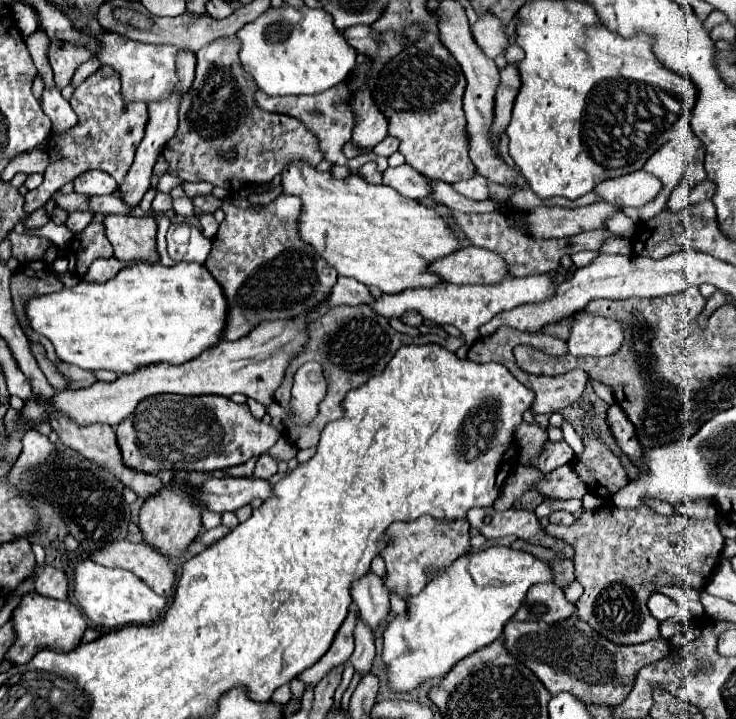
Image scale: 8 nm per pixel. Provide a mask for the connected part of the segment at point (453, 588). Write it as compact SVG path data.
M487 547L469 551L445 571L431 571L419 595L407 597L407 617L395 615L383 631L383 665L391 693L409 693L429 679L441 679L467 655L487 647L521 607L531 585L553 581L547 563L525 551Z

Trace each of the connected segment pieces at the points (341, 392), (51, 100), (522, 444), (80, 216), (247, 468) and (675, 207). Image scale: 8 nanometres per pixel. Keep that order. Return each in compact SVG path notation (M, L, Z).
M339 305L339 307L331 307L323 317L319 317L317 321L313 321L309 325L309 343L307 343L305 351L299 353L291 361L281 387L275 391L275 401L279 405L287 407L287 403L291 399L293 375L307 361L319 361L323 365L329 391L327 391L327 395L325 395L325 399L321 403L321 411L319 411L317 419L311 423L311 427L291 427L287 431L289 439L299 449L315 447L319 443L319 435L321 435L323 427L329 421L335 421L335 419L343 417L341 403L343 403L347 391L365 385L369 381L369 377L385 371L391 355L395 355L395 351L401 345L407 345L407 343L415 343L415 341L409 339L409 337L405 337L405 335L401 335L399 331L395 331L383 315L371 311L371 307L367 307L367 305L357 305L357 307Z
M51 87L51 89L43 91L43 95L41 95L41 109L51 119L53 133L67 131L69 127L73 127L77 123L75 111L71 109L69 101L61 95L61 91L57 87Z
M519 423L517 431L515 431L515 439L519 445L519 453L521 453L521 461L523 465L529 465L529 461L541 453L545 441L547 441L547 431L537 427L537 425L529 425L529 423Z
M73 211L73 213L69 213L67 227L73 233L79 233L79 231L83 231L83 227L87 227L87 223L91 223L91 219L93 219L93 211Z
M251 457L247 463L243 463L243 465L239 465L239 467L227 469L227 475L229 475L229 477L251 477L255 463L257 463L257 457Z
M683 179L671 193L669 201L667 201L667 211L673 211L673 213L681 213L687 209L689 205L689 191L691 191L691 185Z

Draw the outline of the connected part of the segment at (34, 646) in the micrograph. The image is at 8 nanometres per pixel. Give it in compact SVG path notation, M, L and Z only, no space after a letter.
M27 593L21 599L19 607L13 611L11 621L15 623L17 641L11 647L11 651L5 655L5 659L13 659L15 665L27 663L41 649L53 649L53 651L61 651L61 653L73 651L81 643L83 633L89 627L85 615L79 611L79 607L75 603L47 599L39 593Z

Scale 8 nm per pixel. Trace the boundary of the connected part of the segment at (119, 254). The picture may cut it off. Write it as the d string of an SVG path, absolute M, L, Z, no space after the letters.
M107 215L103 223L107 229L107 237L115 249L115 257L119 261L155 263L159 259L155 241L155 219L133 215Z

